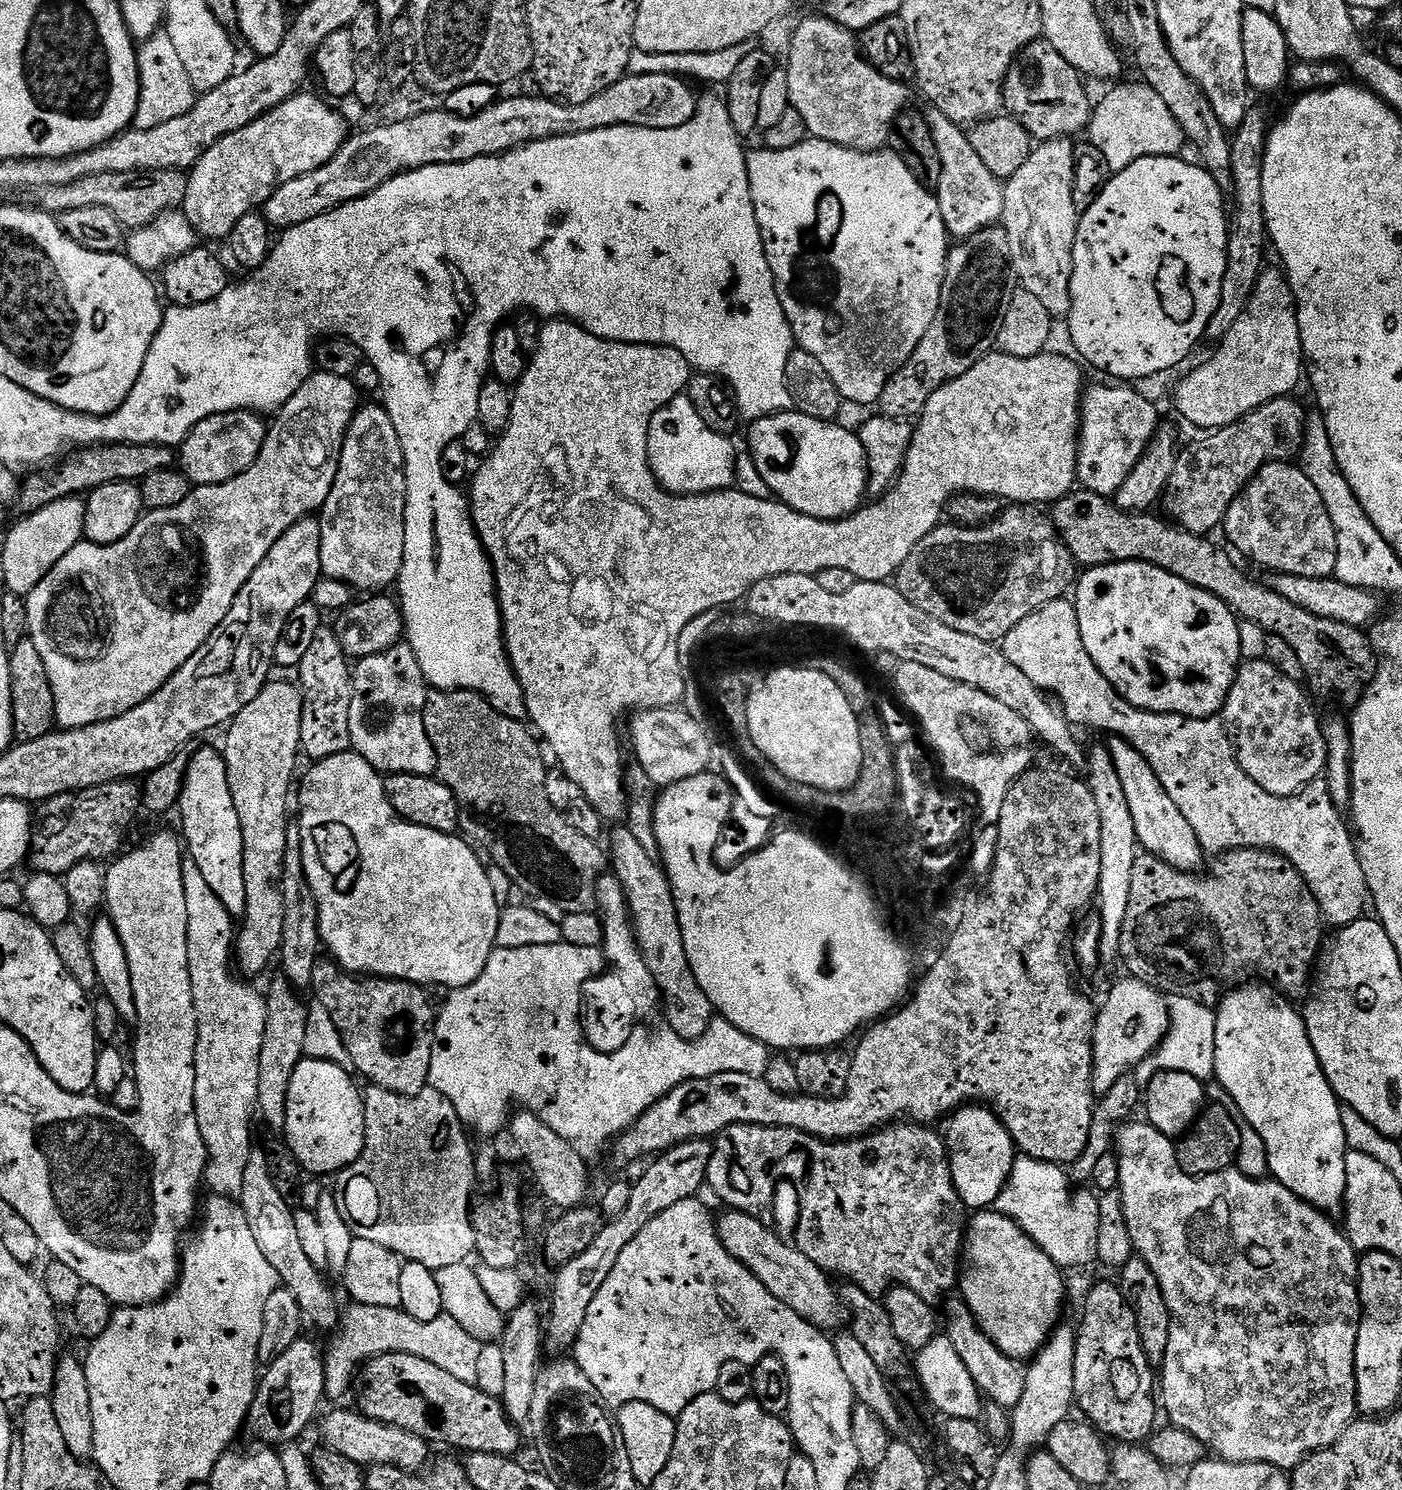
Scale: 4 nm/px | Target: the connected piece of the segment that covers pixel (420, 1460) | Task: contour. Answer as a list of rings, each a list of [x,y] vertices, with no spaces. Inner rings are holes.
[[[336,1410],[325,1418],[322,1426],[325,1447],[332,1452],[342,1454],[343,1457],[350,1458],[355,1464],[364,1468],[390,1465],[404,1472],[416,1474],[427,1467],[425,1464],[432,1450],[426,1440],[400,1427],[379,1423],[359,1411],[350,1410]]]

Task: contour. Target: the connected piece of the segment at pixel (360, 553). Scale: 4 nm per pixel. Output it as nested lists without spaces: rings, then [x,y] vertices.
[[[379,403],[357,408],[348,427],[340,455],[339,470],[330,498],[346,500],[340,513],[325,523],[322,532],[322,574],[329,580],[340,580],[357,591],[378,592],[399,579],[405,556],[406,478],[405,454],[398,430],[390,414]]]

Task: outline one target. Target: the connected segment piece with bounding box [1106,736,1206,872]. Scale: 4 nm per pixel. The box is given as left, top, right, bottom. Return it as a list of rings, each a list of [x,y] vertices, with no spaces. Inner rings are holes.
[[[1114,736],[1108,741],[1107,750],[1118,771],[1122,790],[1126,790],[1126,802],[1129,803],[1130,814],[1134,817],[1134,830],[1139,847],[1145,853],[1160,856],[1165,862],[1184,872],[1199,869],[1199,864],[1206,858],[1206,852],[1201,848],[1194,829],[1185,815],[1178,810],[1170,794],[1166,794],[1161,780],[1154,774],[1153,767],[1124,739]]]

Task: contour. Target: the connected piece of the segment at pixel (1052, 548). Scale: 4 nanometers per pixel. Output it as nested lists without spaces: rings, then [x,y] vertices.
[[[1012,504],[987,524],[961,527],[948,522],[937,526],[910,550],[910,558],[896,571],[894,584],[911,604],[946,626],[971,637],[1000,642],[1028,615],[1061,599],[1077,576],[1078,565],[1053,528],[1051,515],[1035,504]]]

